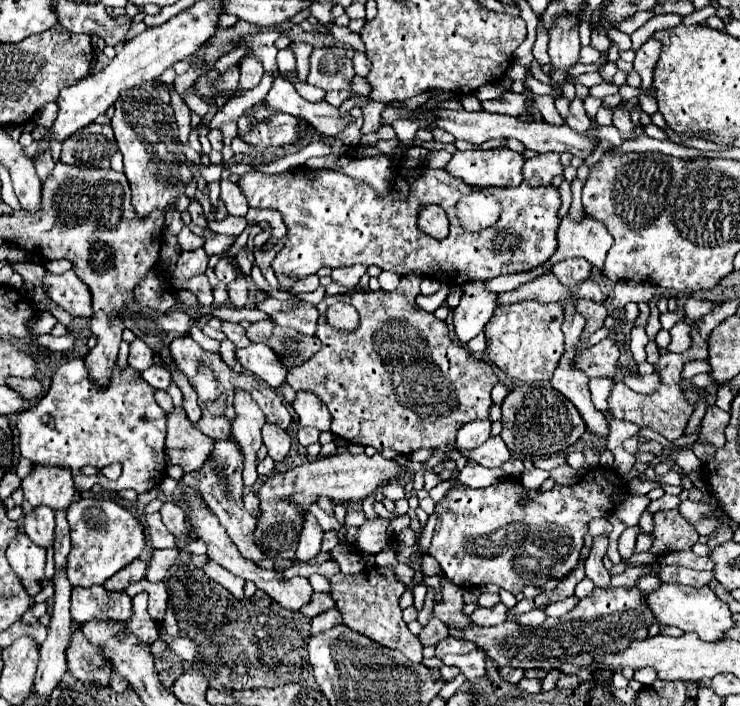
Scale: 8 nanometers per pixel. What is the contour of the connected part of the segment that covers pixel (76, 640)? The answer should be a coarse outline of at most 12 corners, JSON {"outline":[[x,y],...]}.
{"outline":[[71,626],[69,672],[83,684],[109,686],[111,664]]}

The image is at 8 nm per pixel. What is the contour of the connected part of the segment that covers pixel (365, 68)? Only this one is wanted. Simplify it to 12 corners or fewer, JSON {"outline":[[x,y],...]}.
{"outline":[[355,54],[353,64],[359,76],[367,76],[371,62],[365,54]]}

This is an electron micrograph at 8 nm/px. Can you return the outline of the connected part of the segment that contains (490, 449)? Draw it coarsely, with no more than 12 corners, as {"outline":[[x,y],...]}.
{"outline":[[491,436],[463,456],[485,468],[499,468],[511,458],[501,436]]}

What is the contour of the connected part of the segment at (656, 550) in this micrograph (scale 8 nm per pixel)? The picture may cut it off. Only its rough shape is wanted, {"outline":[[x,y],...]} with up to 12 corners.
{"outline":[[677,510],[653,516],[651,552],[663,556],[691,550],[695,526]]}

